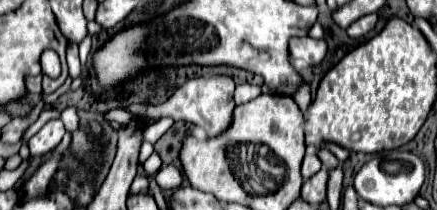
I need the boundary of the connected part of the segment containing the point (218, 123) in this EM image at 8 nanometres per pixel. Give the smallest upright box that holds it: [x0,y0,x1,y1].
[143,75,235,137]

